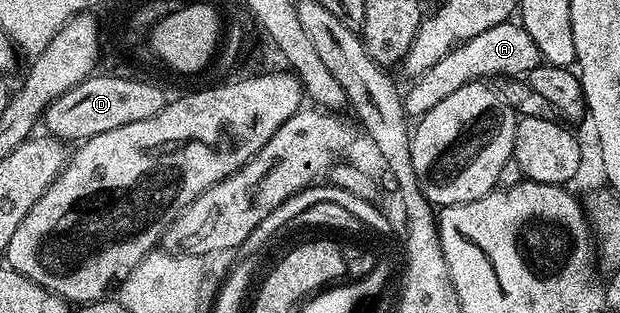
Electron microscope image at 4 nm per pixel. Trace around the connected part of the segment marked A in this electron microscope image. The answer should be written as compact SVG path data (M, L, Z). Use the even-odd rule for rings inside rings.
M520 22L500 23L484 33L479 33L479 37L471 37L465 43L452 47L442 59L431 65L431 69L427 69L427 73L416 76L412 80L413 88L409 92L406 90L403 95L406 116L423 116L432 107L439 105L443 97L451 97L455 89L468 83L488 80L488 75L525 77L531 69L541 66L542 62L535 41L531 41L527 29L522 27Z

